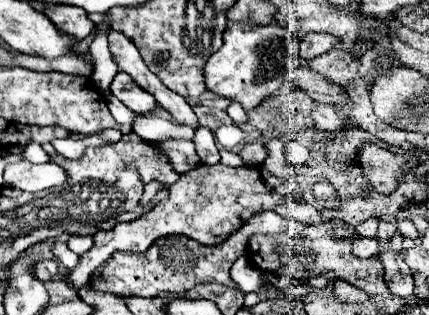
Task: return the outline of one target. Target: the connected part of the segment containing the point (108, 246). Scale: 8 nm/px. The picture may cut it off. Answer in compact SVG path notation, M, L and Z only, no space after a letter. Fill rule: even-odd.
M197 164L191 172L183 174L175 184L169 186L169 200L159 202L151 212L143 214L141 218L125 224L117 224L111 230L101 230L93 236L95 244L91 252L81 256L79 268L73 268L67 274L67 280L79 288L89 282L93 270L101 266L113 252L127 250L127 252L145 252L155 240L163 236L181 234L199 244L217 246L221 240L229 238L235 230L247 224L253 216L275 210L281 204L289 202L303 202L301 192L297 190L299 184L287 182L271 172L265 166L239 166L229 168L223 164Z

